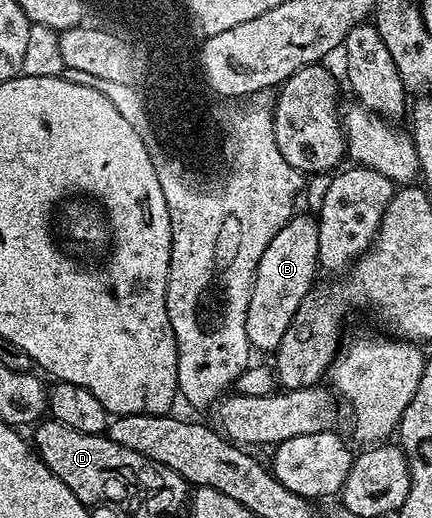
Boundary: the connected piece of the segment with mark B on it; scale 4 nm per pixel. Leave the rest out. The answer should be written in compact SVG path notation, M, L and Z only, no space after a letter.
M302 212L295 213L294 217L284 224L284 228L280 228L280 232L272 236L254 273L246 313L246 331L250 345L255 351L273 352L278 349L280 340L284 340L284 332L288 332L300 304L315 285L314 273L319 273L319 270L318 223L311 215L309 218Z

